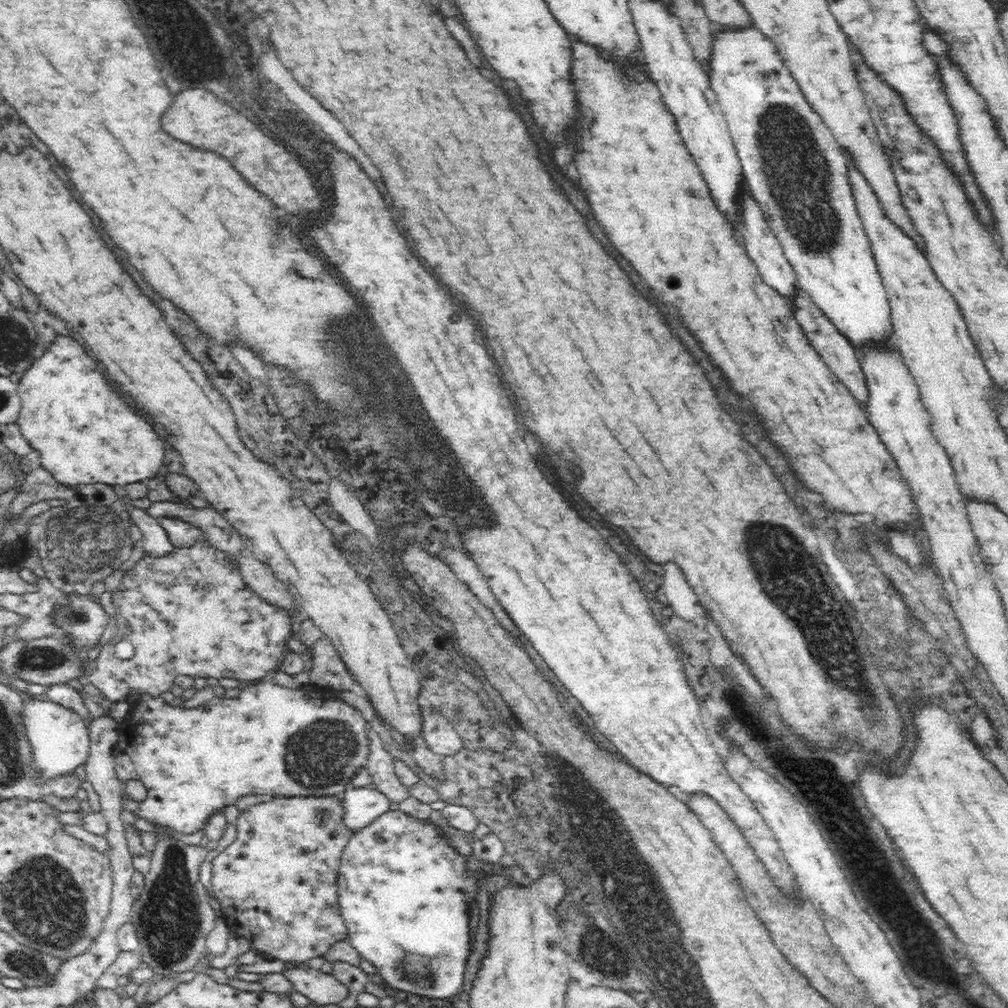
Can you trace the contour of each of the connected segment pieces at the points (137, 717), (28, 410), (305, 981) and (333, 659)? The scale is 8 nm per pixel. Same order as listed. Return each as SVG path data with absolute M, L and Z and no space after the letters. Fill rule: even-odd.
M259 680L259 683L248 685L243 689L237 698L226 698L224 696L216 697L209 695L205 702L189 702L181 706L164 706L164 698L161 695L154 696L148 691L132 690L132 694L136 696L136 704L134 704L134 712L132 717L117 726L117 730L121 734L118 748L118 761L115 763L115 770L122 774L121 780L128 781L135 779L141 781L147 791L148 797L143 801L134 801L132 799L124 800L123 809L132 812L136 818L156 826L156 828L166 828L172 830L176 834L182 836L190 836L196 834L200 830L206 828L206 824L210 823L210 818L216 814L223 814L226 808L232 808L238 804L238 800L242 800L250 796L262 796L264 798L284 798L284 799L322 799L339 795L346 791L346 786L350 784L356 768L365 764L368 754L368 738L367 722L362 714L354 708L346 705L342 699L331 700L323 699L317 695L312 698L308 696L302 689L291 689L277 684L274 680Z
M62 338L52 346L52 350L46 352L42 360L36 360L22 377L17 391L21 398L21 409L15 422L30 448L38 452L36 460L39 468L52 476L59 486L72 490L88 484L126 488L156 476L158 468L162 466L164 442L144 418L126 406L126 402L112 390L102 372L90 360L90 356L84 354L84 350L74 340Z
M313 964L285 967L279 974L291 984L292 991L304 994L320 1006L340 1004L346 998L346 987L334 975L316 970Z
M326 635L320 636L314 642L314 664L309 673L309 682L336 690L350 690L356 684L356 676L348 670L348 665L334 647L332 639Z

